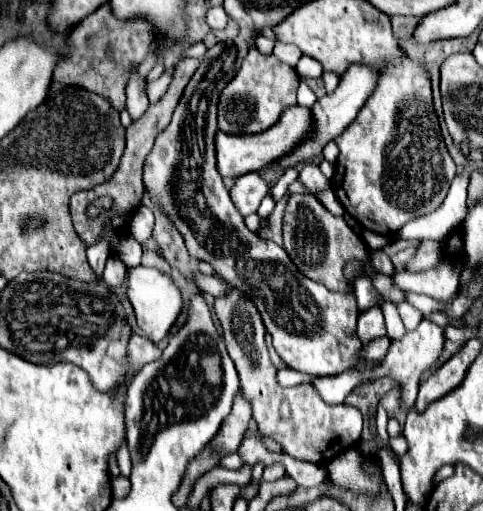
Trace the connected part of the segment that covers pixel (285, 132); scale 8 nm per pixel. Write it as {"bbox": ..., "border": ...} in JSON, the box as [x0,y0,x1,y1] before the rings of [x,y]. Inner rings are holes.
{"bbox":[216,106,314,178],"border":[[[292,106],[288,108],[280,122],[272,126],[272,130],[266,130],[264,134],[252,134],[252,136],[230,136],[224,132],[216,134],[216,158],[218,158],[218,170],[222,178],[238,178],[248,172],[262,170],[270,166],[272,162],[280,160],[282,156],[290,154],[304,138],[310,136],[314,130],[314,120],[312,120],[312,110],[302,108],[302,106]]]}

